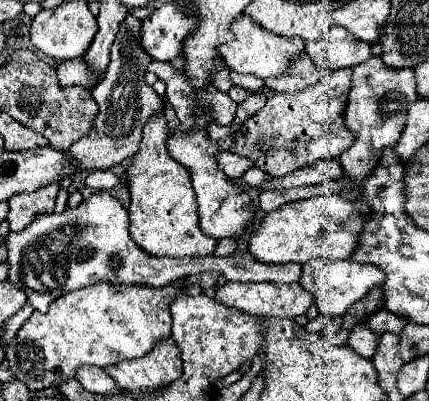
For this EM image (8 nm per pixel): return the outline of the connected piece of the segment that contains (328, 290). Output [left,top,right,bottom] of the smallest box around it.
[299,258,383,318]

